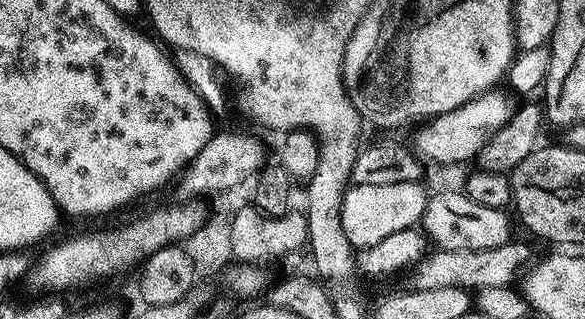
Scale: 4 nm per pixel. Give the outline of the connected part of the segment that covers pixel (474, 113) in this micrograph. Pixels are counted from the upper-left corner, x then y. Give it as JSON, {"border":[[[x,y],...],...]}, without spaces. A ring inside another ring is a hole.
{"border":[[[499,88],[488,89],[486,93],[476,94],[465,104],[453,108],[453,112],[436,114],[421,130],[415,134],[413,146],[426,159],[432,158],[443,166],[451,166],[454,162],[467,162],[478,159],[481,148],[492,138],[508,120],[511,119],[513,105]]]}

